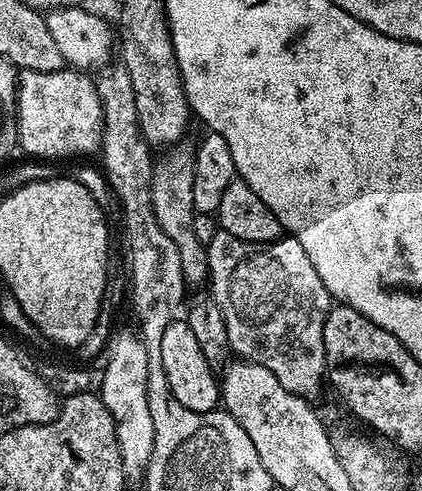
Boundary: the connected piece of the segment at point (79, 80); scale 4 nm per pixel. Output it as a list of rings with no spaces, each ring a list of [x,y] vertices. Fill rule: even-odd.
[[[65,68],[55,70],[54,72],[34,72],[33,70],[20,70],[18,74],[18,85],[16,88],[16,136],[18,146],[21,151],[25,150],[25,155],[31,156],[36,160],[52,160],[48,158],[72,158],[75,154],[93,154],[95,155],[100,149],[102,132],[104,131],[104,113],[102,104],[98,100],[95,81],[87,73],[77,69]]]

